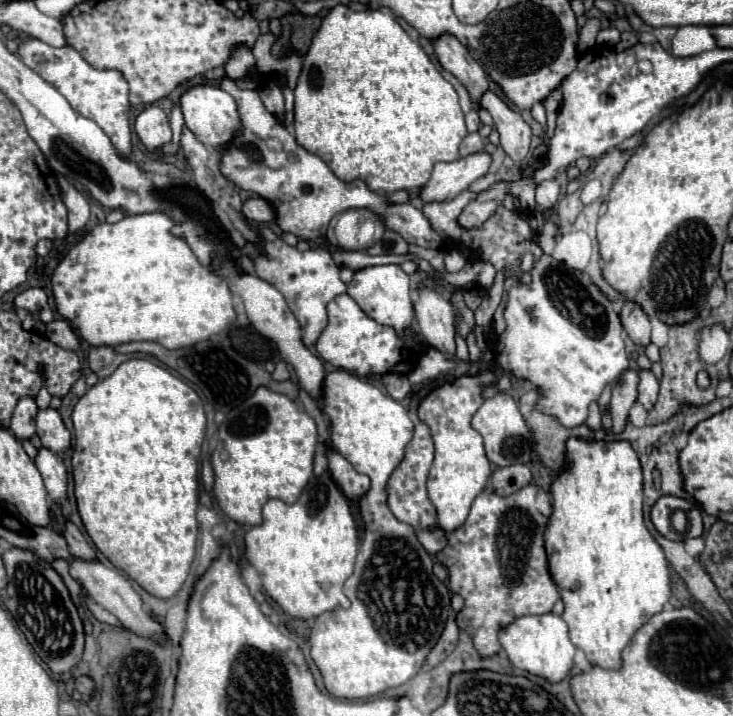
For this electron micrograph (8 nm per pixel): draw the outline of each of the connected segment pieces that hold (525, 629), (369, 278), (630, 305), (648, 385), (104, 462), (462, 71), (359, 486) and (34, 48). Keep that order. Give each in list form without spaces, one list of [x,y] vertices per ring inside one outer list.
[[[548,612],[548,614],[540,614],[540,616],[520,616],[512,624],[502,626],[498,632],[500,644],[516,668],[542,676],[542,678],[548,678],[550,682],[560,682],[562,678],[566,678],[574,664],[572,658],[577,656],[579,658],[580,654],[581,662],[585,662],[585,667],[592,667],[584,650],[580,650],[578,646],[574,646],[574,642],[570,642],[566,622],[556,615],[558,614]]]
[[[388,264],[356,270],[352,282],[348,284],[348,296],[352,296],[352,300],[378,324],[392,326],[398,330],[398,334],[412,334],[410,326],[414,324],[414,308],[410,298],[410,278],[406,272],[402,272],[400,266]]]
[[[624,300],[620,320],[622,320],[624,330],[636,344],[642,344],[642,346],[650,344],[650,320],[640,304]]]
[[[640,370],[640,384],[638,384],[638,402],[650,410],[658,396],[658,380],[652,370]]]
[[[132,358],[122,362],[118,370],[94,384],[74,406],[72,410],[74,449],[72,454],[72,468],[74,468],[74,496],[78,496],[78,514],[84,522],[86,533],[94,546],[122,572],[126,572],[134,582],[138,582],[148,594],[168,600],[172,598],[188,576],[188,568],[194,558],[196,538],[198,538],[198,522],[196,522],[196,508],[198,508],[199,494],[199,459],[201,454],[204,430],[206,430],[206,414],[200,396],[180,378],[176,378],[167,368],[155,363],[152,358]]]
[[[442,34],[432,40],[434,52],[444,70],[452,72],[470,92],[474,108],[478,110],[478,98],[484,90],[488,90],[488,76],[484,68],[472,58],[470,50],[452,34]]]
[[[328,452],[330,472],[348,500],[358,502],[370,490],[370,478],[356,472],[348,460],[344,460],[338,452]]]
[[[26,38],[18,46],[18,56],[26,66],[30,66],[36,74],[40,74],[46,82],[50,82],[66,100],[72,104],[76,112],[94,120],[114,142],[118,152],[124,156],[130,154],[130,122],[128,122],[128,82],[118,70],[96,70],[92,68],[72,46],[54,48],[38,38]]]

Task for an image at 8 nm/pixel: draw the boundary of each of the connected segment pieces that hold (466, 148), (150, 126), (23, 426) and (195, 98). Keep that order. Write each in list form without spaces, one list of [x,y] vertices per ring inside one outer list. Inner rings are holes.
[[[480,132],[468,134],[460,144],[460,156],[468,156],[468,154],[474,154],[474,152],[480,152],[480,150],[484,150],[484,142],[482,142]]]
[[[154,104],[144,108],[142,112],[138,112],[134,130],[136,130],[138,138],[142,140],[142,144],[150,150],[160,148],[162,144],[172,140],[168,116],[164,114],[164,110],[160,106],[154,106]]]
[[[24,396],[18,400],[18,404],[14,408],[10,430],[14,430],[14,434],[18,434],[20,440],[30,438],[36,432],[36,426],[34,426],[36,412],[38,412],[38,406],[36,406],[36,400],[32,396]]]
[[[202,82],[196,86],[190,86],[182,96],[180,96],[180,108],[184,114],[184,122],[186,128],[206,146],[212,146],[214,150],[222,150],[222,146],[226,146],[230,142],[230,138],[234,136],[236,130],[240,130],[240,118],[238,118],[238,110],[236,110],[236,102],[234,98],[224,92],[220,86]]]

